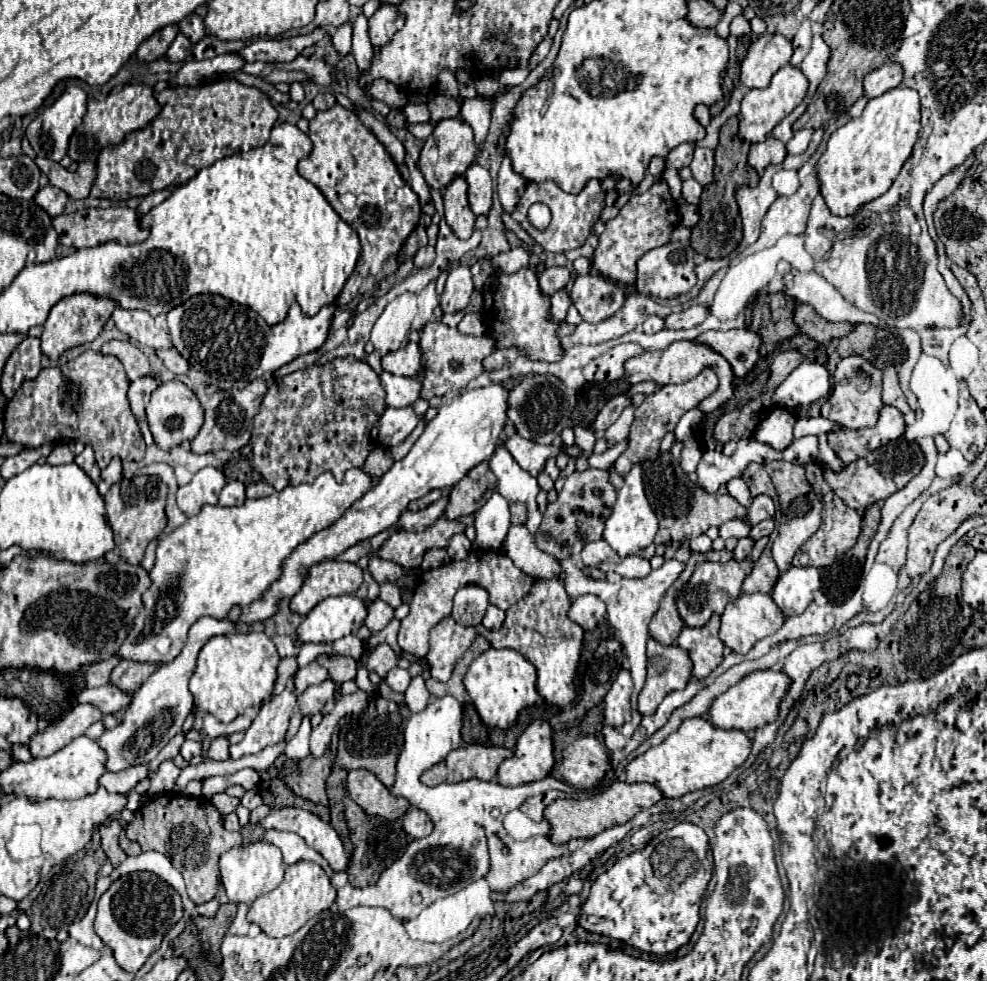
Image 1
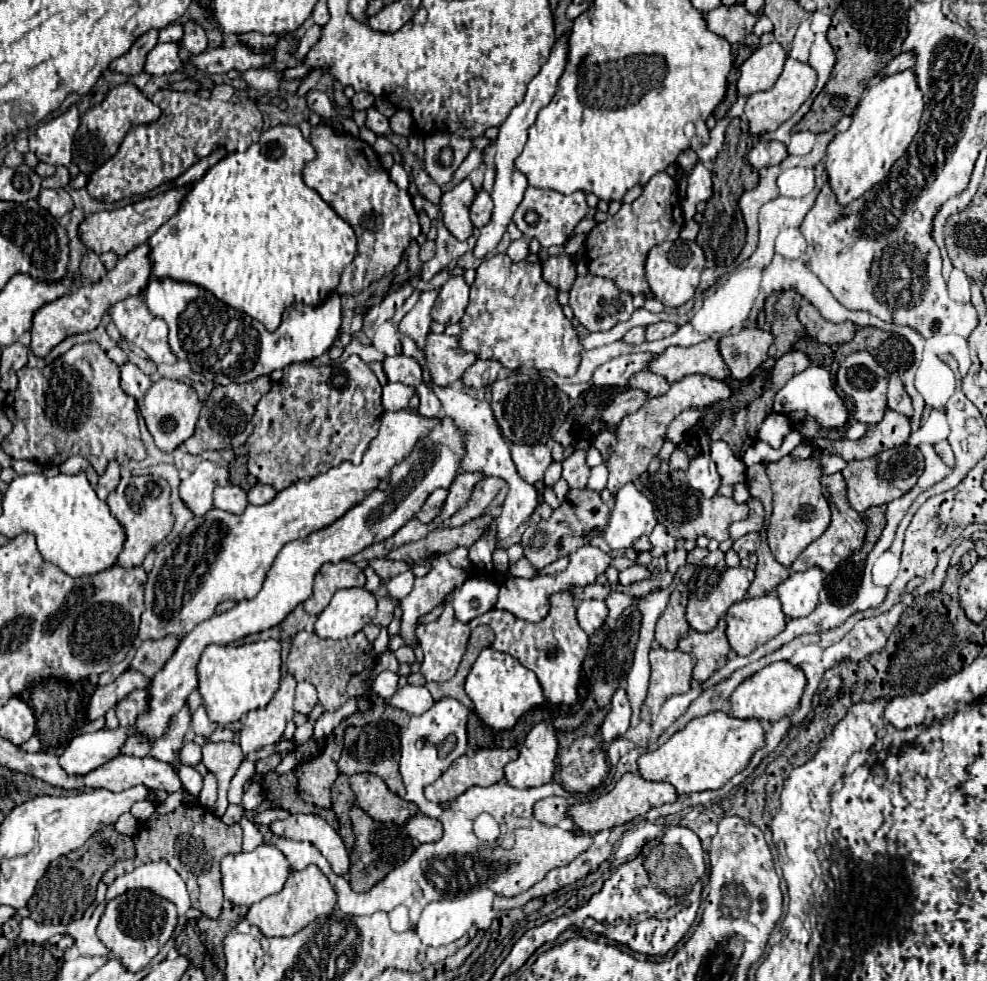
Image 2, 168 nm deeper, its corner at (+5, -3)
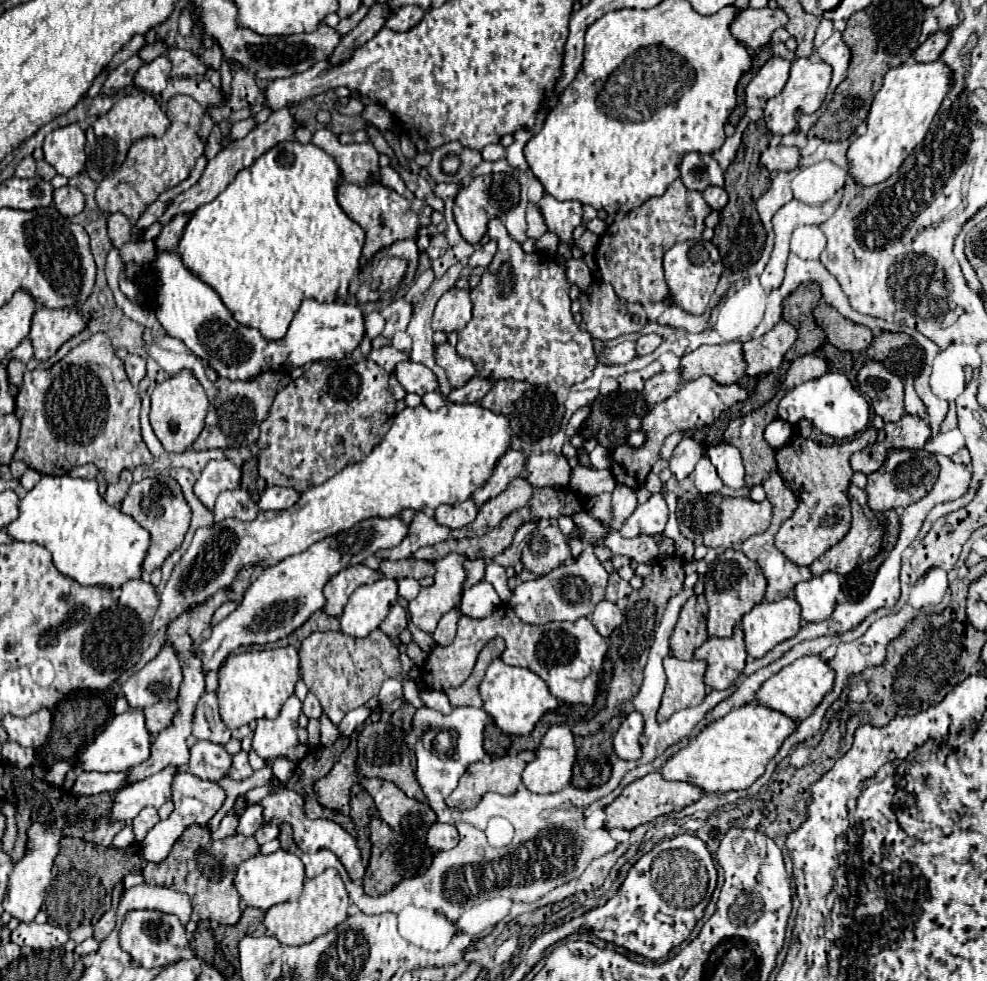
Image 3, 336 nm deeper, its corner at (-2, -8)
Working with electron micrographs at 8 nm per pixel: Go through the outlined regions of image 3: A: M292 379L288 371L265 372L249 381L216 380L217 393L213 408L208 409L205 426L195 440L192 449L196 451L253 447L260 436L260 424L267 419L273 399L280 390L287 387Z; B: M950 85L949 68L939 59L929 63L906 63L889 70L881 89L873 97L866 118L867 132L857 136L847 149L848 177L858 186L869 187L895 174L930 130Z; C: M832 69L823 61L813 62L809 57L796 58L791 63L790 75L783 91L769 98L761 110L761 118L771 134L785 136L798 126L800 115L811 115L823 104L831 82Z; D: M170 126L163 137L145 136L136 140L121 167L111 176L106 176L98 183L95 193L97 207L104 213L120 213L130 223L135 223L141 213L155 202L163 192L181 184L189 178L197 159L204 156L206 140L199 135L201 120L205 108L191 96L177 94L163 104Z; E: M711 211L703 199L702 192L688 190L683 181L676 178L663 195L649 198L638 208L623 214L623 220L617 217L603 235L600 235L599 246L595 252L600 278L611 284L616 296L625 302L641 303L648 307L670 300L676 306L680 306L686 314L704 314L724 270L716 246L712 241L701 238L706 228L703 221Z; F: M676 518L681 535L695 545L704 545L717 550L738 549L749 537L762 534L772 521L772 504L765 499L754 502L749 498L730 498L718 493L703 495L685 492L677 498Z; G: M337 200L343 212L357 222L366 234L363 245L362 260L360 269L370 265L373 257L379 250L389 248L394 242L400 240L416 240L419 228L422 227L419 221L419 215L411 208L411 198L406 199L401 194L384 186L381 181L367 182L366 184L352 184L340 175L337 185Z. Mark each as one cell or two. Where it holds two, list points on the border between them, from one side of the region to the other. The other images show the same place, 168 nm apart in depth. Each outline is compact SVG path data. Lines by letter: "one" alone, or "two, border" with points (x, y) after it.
A: one
B: one
C: one
D: one
E: two, border (701, 239), (677, 242), (662, 256), (663, 277), (669, 299)
F: one
G: one

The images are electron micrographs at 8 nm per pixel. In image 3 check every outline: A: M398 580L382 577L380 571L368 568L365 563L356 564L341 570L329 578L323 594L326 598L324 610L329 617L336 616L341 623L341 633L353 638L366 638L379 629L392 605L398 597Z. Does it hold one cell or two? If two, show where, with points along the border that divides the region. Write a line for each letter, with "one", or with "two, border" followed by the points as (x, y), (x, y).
A: two, border (382, 577), (372, 583), (361, 585), (347, 599), (338, 617)

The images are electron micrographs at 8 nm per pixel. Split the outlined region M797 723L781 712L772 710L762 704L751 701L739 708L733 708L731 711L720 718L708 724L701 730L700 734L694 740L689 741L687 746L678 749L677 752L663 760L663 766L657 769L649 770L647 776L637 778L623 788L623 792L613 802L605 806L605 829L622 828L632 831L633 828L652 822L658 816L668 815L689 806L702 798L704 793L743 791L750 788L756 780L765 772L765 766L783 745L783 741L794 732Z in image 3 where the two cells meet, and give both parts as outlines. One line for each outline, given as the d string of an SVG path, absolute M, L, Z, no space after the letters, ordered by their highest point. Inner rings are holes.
M751 701L739 708L733 708L731 711L720 718L708 724L701 730L700 734L694 740L689 741L687 746L678 749L677 752L663 760L663 766L657 768L664 780L689 782L703 790L703 793L743 791L750 788L756 780L765 772L765 766L783 745L783 741L794 732L797 723L781 712L772 710L762 704Z
M657 769L649 770L647 776L637 778L623 788L623 792L613 802L605 806L605 829L622 828L632 831L633 828L652 822L658 816L668 815L697 802L704 795L703 790L689 782L664 780Z

